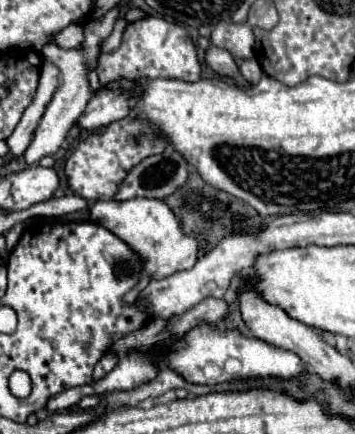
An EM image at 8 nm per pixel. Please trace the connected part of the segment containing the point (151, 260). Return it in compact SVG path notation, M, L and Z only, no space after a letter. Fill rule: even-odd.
M132 198L124 202L96 202L90 208L90 220L102 224L110 232L114 232L118 238L128 242L144 260L146 268L144 274L152 278L166 278L180 270L190 270L196 264L198 254L198 238L188 238L174 212L164 200L156 198Z

